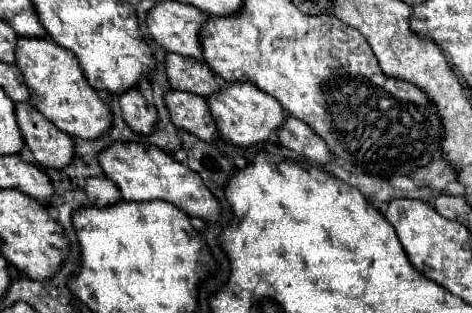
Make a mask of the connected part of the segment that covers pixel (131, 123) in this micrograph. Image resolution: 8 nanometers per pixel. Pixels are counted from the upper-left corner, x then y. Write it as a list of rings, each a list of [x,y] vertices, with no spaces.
[[[129,88],[119,96],[119,106],[127,126],[139,134],[151,134],[157,124],[157,112],[151,104],[145,102],[143,94],[137,88]]]

